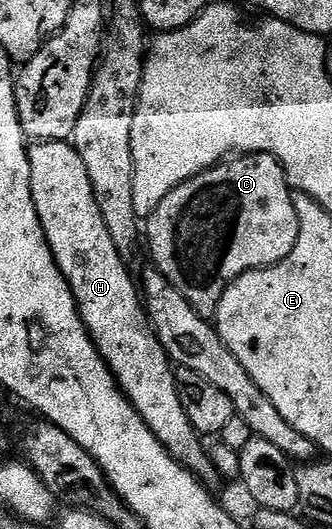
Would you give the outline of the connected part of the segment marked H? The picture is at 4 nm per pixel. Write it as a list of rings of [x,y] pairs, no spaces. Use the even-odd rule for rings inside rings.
[[[67,141],[32,142],[27,156],[31,166],[31,196],[33,205],[37,209],[37,217],[43,226],[55,264],[61,269],[65,281],[71,286],[81,321],[87,332],[91,334],[91,340],[99,350],[100,357],[106,361],[107,368],[115,374],[120,391],[137,409],[145,425],[149,425],[153,437],[157,437],[157,441],[161,441],[161,445],[165,445],[167,452],[185,469],[199,476],[204,483],[214,484],[213,481],[216,482],[217,476],[208,448],[206,446],[203,448],[204,440],[199,432],[193,429],[185,409],[181,409],[181,397],[177,397],[173,364],[167,357],[167,350],[161,345],[155,330],[150,325],[136,276],[134,279],[130,269],[127,268],[128,260],[119,252],[117,245],[113,245],[113,237],[109,237],[105,217],[101,217],[101,209],[97,209],[97,197],[89,181],[89,169],[85,169],[85,161],[81,161],[74,146]]]

